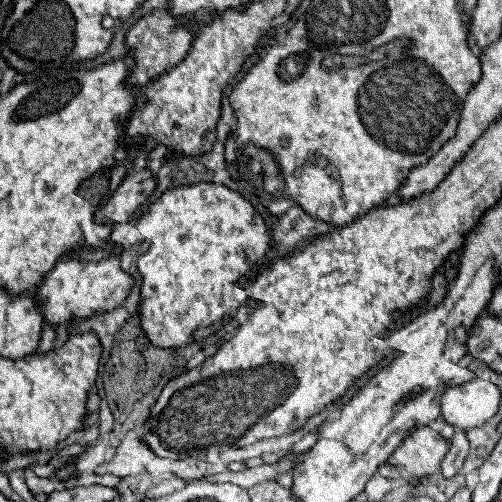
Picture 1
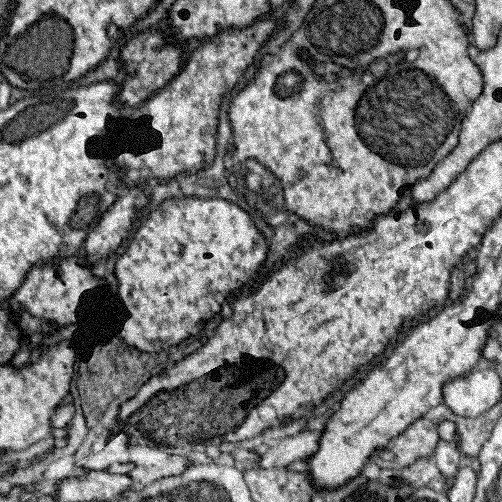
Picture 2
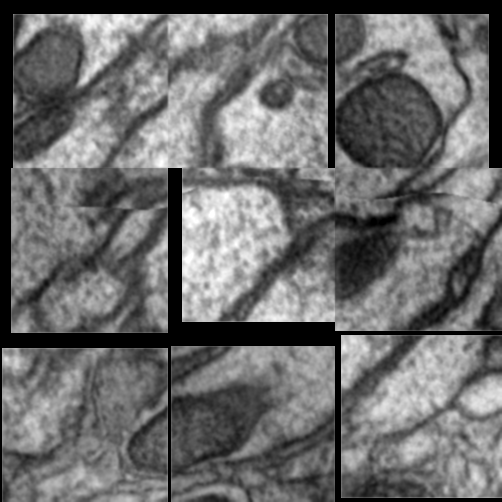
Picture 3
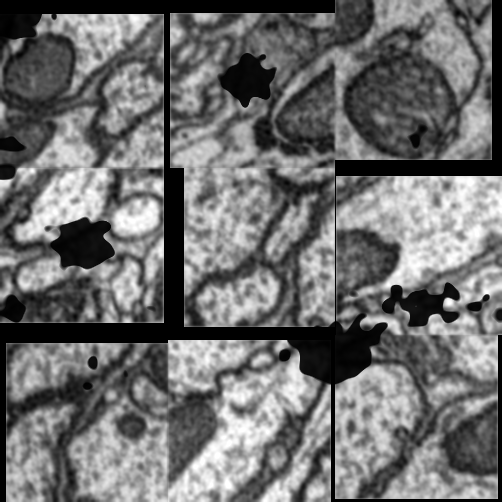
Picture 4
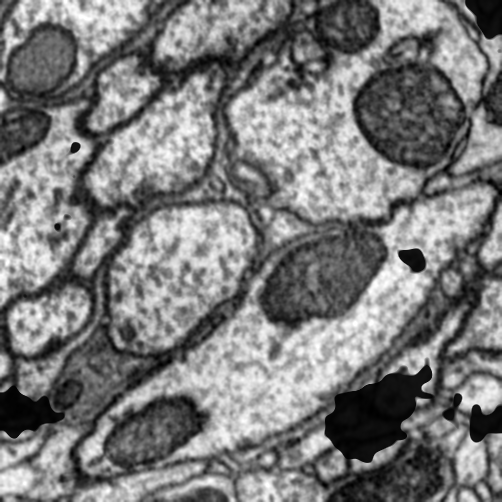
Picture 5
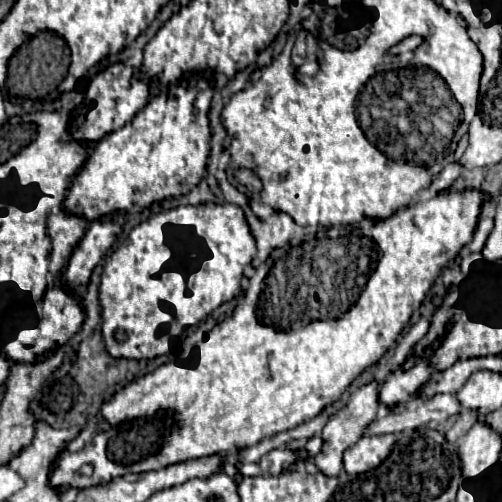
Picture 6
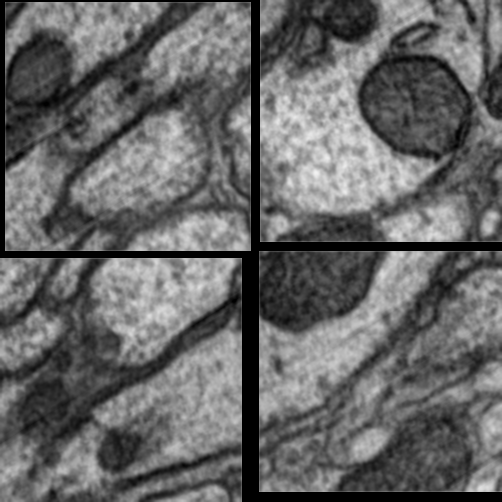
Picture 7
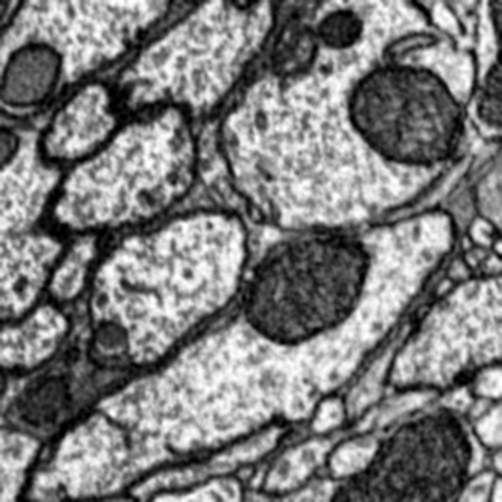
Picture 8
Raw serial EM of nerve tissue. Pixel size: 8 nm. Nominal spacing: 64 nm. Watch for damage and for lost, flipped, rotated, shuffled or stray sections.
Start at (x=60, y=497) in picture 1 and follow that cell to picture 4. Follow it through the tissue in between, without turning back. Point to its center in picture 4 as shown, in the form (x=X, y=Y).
(x=275, y=167)

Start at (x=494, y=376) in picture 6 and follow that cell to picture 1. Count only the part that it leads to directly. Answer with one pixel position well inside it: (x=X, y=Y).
(x=470, y=406)

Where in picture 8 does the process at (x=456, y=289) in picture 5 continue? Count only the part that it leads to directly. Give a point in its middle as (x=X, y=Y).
(x=458, y=271)

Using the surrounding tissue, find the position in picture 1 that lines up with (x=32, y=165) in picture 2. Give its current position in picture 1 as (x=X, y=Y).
(x=30, y=154)

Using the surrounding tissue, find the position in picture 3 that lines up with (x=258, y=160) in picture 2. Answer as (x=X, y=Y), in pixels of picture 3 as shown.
(x=248, y=167)

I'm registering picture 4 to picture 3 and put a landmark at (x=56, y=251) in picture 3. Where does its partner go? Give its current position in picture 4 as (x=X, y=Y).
(x=219, y=245)

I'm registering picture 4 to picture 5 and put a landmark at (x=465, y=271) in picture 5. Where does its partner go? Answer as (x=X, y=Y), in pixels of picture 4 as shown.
(x=294, y=443)

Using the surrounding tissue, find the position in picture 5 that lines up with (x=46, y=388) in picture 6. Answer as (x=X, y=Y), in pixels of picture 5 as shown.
(x=46, y=388)

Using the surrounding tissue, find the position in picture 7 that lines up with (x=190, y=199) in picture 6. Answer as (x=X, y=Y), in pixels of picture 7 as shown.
(x=194, y=201)

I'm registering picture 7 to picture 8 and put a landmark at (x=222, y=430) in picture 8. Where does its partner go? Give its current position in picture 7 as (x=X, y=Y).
(x=213, y=436)

